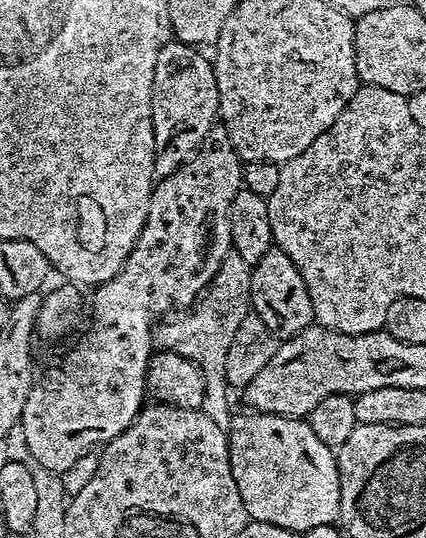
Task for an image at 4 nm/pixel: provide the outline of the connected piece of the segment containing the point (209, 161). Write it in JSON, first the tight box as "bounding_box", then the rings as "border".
{"bounding_box":[19,126,243,473],"border":[[[214,126],[213,132],[209,134],[209,138],[205,140],[205,144],[195,152],[194,155],[187,160],[182,167],[175,169],[175,173],[168,175],[166,179],[157,179],[153,192],[151,193],[151,205],[147,213],[147,221],[143,225],[143,229],[139,233],[139,237],[133,246],[133,252],[127,257],[127,261],[123,265],[123,269],[119,269],[119,273],[115,273],[115,277],[111,277],[111,281],[106,283],[98,283],[92,288],[93,295],[93,328],[58,361],[57,367],[49,367],[45,372],[36,376],[31,393],[27,397],[27,405],[23,405],[23,413],[21,414],[21,422],[19,424],[19,435],[25,438],[25,447],[29,450],[29,459],[34,463],[43,465],[43,469],[64,473],[67,469],[71,469],[71,465],[75,465],[75,461],[79,461],[79,457],[83,457],[83,453],[88,451],[96,451],[102,445],[110,443],[115,437],[119,437],[119,433],[123,433],[123,429],[127,429],[134,421],[135,417],[147,399],[145,390],[145,378],[147,377],[147,369],[149,368],[149,360],[155,354],[155,344],[152,339],[152,331],[154,324],[162,317],[168,316],[168,311],[173,311],[176,307],[185,307],[181,309],[192,308],[195,303],[206,292],[206,288],[219,273],[220,266],[229,254],[233,242],[231,241],[231,201],[235,201],[235,197],[243,189],[243,164],[240,157],[237,155],[237,150],[231,145],[229,135],[224,127]]]}

